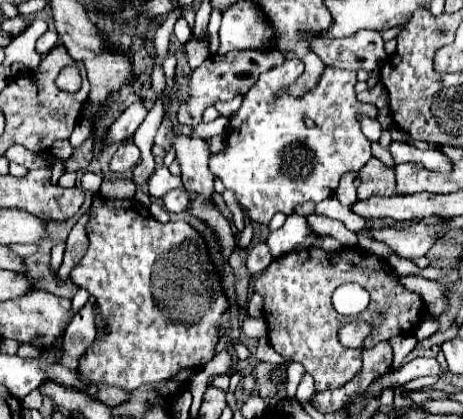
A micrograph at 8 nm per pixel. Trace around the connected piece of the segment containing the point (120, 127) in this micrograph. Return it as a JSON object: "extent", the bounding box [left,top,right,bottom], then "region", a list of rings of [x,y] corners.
{"extent":[105,98,147,146],"region":[[[139,98],[109,128],[109,134],[105,138],[105,146],[111,146],[111,144],[115,144],[115,142],[119,142],[119,140],[123,140],[127,136],[131,136],[139,128],[139,124],[145,120],[145,116],[147,116],[147,108],[143,106],[143,100]]]}

